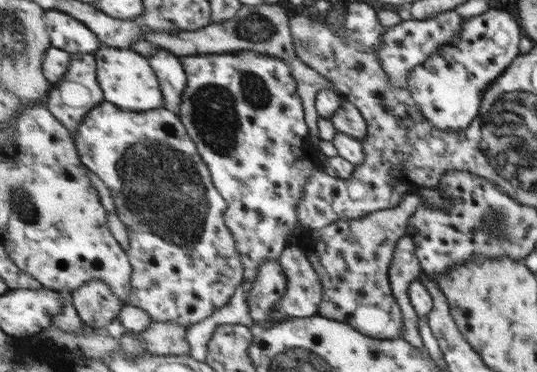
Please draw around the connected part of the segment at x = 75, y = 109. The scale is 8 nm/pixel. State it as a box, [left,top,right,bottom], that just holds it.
[47,54,105,139]

